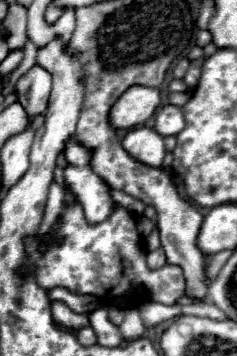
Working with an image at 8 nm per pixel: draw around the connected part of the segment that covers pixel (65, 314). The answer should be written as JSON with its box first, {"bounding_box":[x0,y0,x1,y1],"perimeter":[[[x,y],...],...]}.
{"bounding_box":[52,302,90,330],"perimeter":[[[52,302],[52,318],[56,320],[56,324],[60,324],[64,328],[80,330],[84,326],[90,326],[88,314],[76,314],[64,302]]]}

